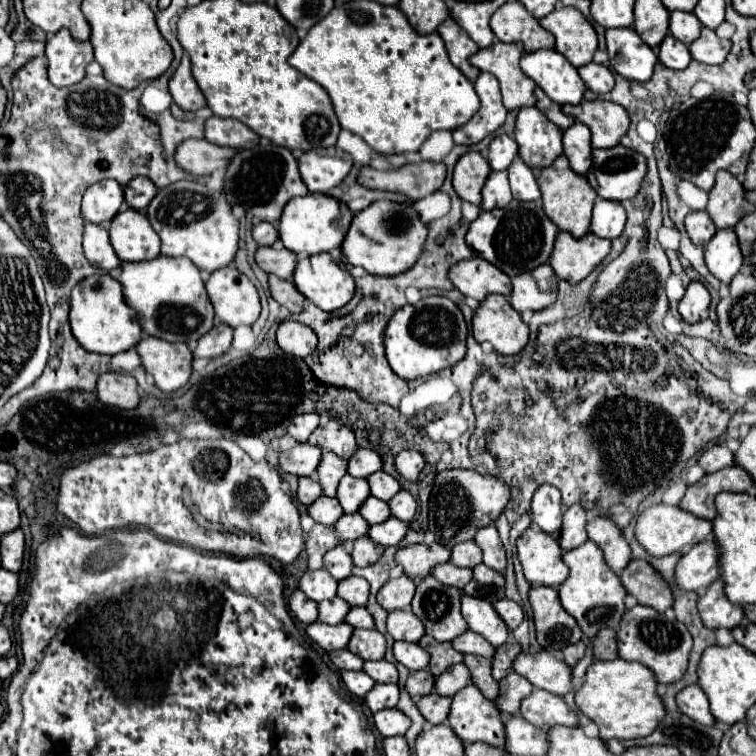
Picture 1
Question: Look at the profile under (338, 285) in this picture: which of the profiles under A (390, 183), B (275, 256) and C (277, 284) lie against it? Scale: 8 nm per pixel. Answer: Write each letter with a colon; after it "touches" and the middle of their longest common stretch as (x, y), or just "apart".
A: apart
B: touches (295, 268)
C: touches (299, 290)

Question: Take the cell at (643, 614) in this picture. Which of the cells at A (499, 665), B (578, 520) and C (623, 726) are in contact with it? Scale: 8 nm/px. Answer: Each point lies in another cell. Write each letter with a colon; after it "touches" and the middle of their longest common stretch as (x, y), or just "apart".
A: apart
B: apart
C: touches (641, 664)

